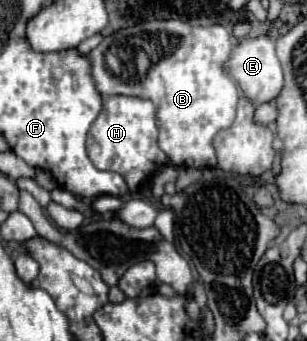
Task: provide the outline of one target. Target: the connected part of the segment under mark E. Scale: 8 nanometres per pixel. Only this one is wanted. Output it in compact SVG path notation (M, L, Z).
M267 37L247 39L241 45L237 45L233 49L231 59L225 63L225 69L231 73L231 77L239 83L245 97L249 97L251 101L269 103L269 101L277 99L277 95L283 89L283 69L281 69L277 55L275 55L275 43Z

